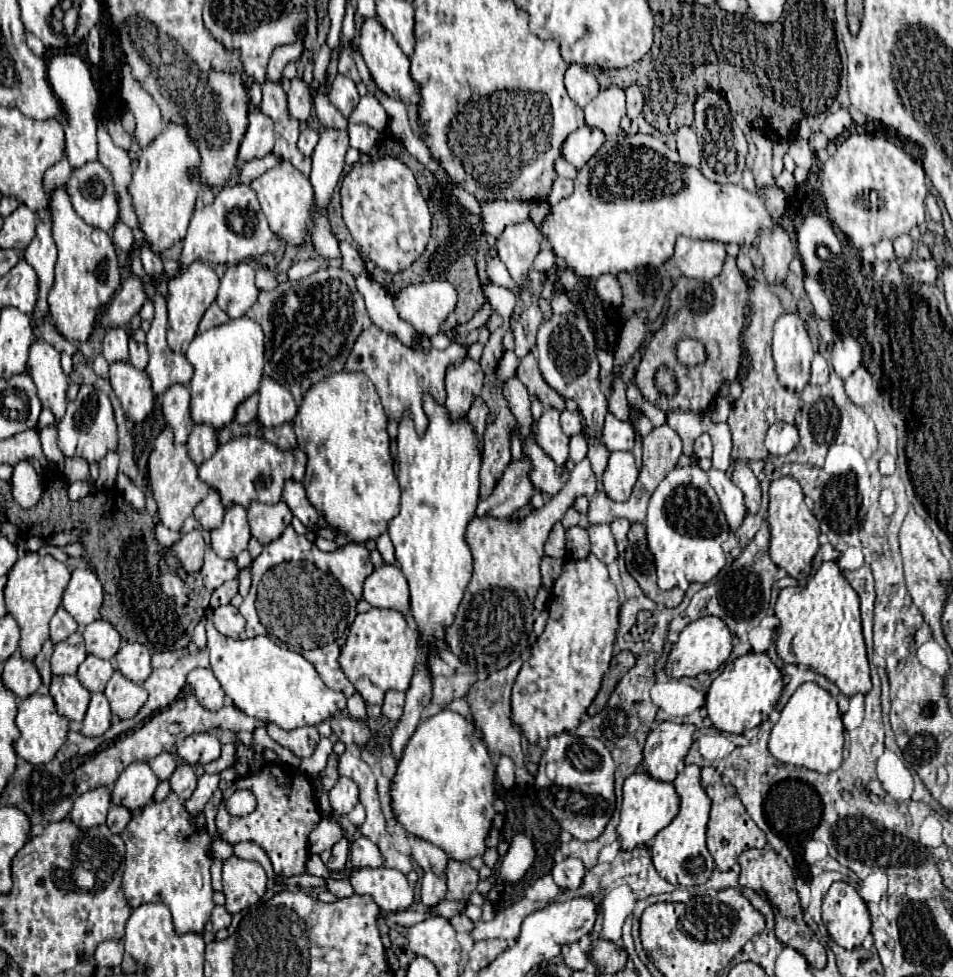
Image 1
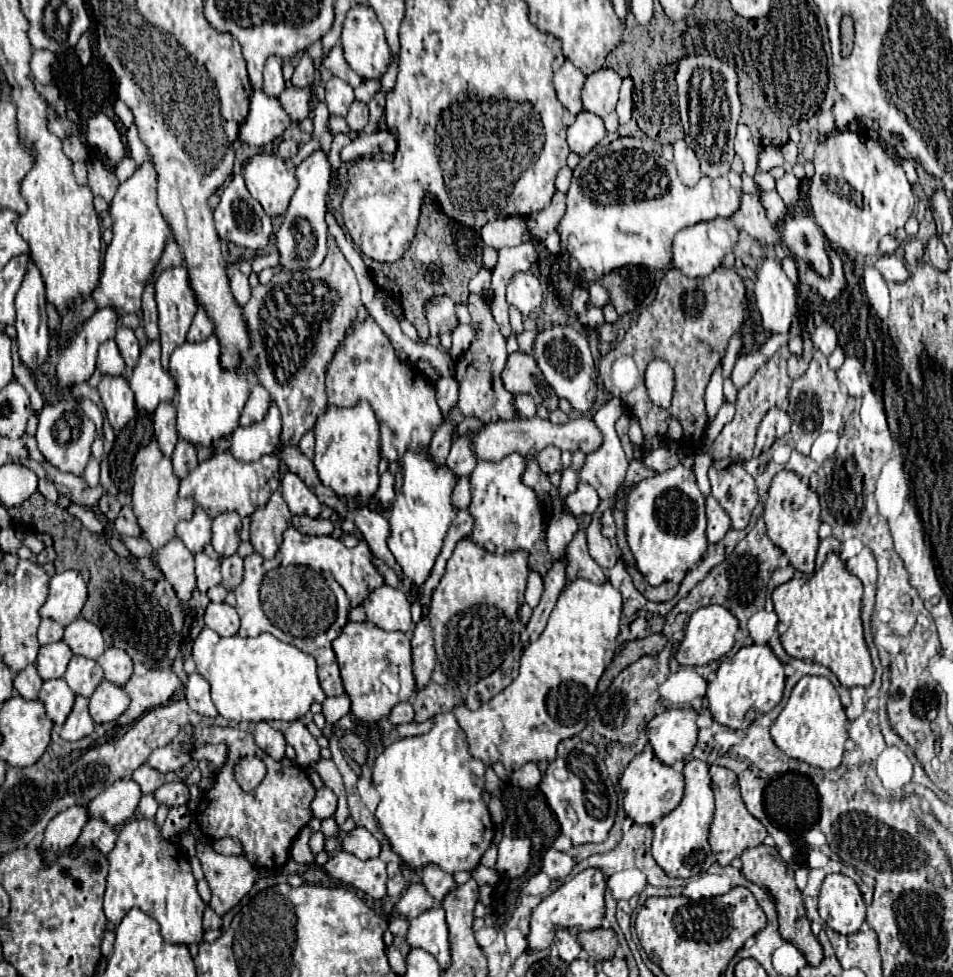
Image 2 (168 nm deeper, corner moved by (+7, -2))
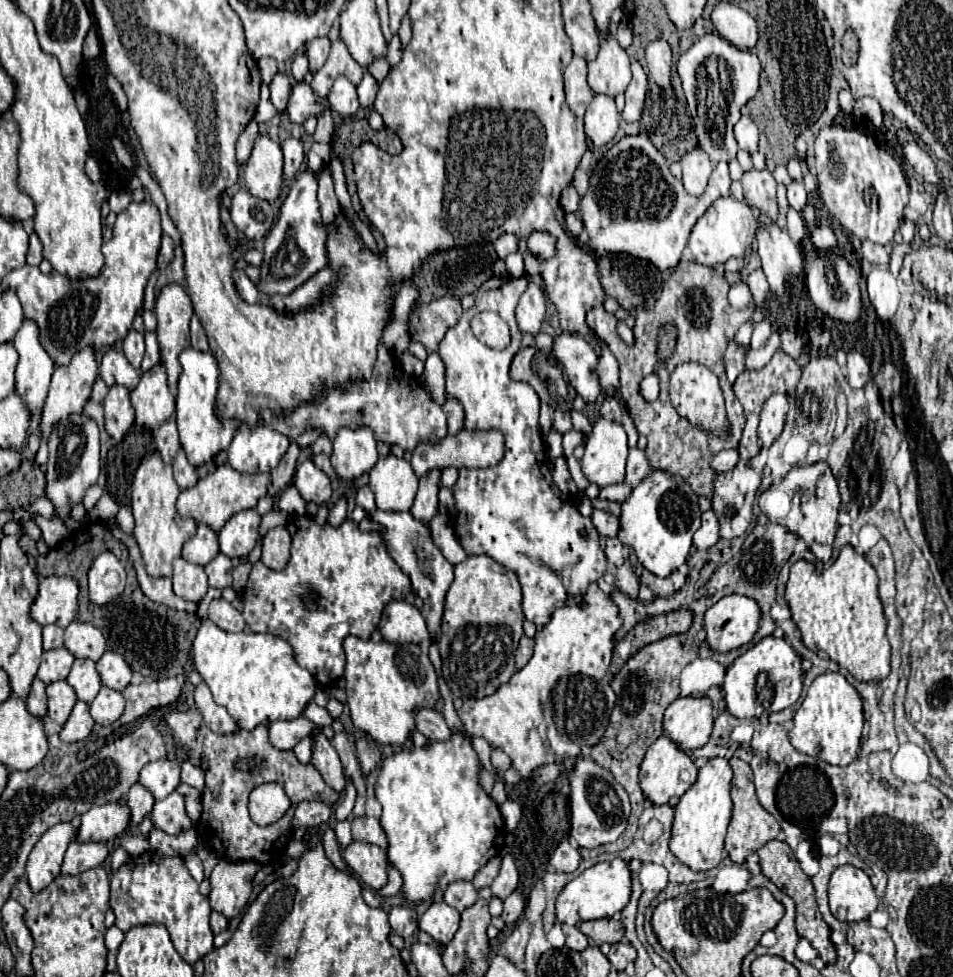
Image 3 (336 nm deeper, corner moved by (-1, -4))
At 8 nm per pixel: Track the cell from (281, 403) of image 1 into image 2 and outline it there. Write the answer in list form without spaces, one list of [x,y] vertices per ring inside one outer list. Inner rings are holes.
[[[272,402],[268,414],[262,422],[256,422],[246,428],[236,428],[230,438],[230,454],[240,462],[254,462],[276,450],[280,438],[280,410]]]

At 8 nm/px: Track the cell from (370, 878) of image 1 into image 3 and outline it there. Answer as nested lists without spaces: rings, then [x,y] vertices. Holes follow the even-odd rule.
[[[350,842],[342,852],[348,868],[372,890],[380,890],[388,882],[388,856],[382,848],[364,842]]]

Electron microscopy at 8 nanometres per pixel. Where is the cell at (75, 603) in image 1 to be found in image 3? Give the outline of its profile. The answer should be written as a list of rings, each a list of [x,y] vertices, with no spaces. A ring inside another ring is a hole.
[[[50,576],[42,578],[38,598],[30,610],[32,618],[46,626],[58,624],[66,628],[78,614],[78,582],[70,576]]]

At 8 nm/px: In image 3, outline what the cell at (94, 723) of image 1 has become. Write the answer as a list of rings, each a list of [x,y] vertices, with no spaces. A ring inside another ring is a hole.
[[[76,702],[68,722],[64,724],[60,738],[64,742],[78,742],[78,740],[86,740],[90,736],[94,728],[94,720],[90,716],[90,706],[86,702]]]

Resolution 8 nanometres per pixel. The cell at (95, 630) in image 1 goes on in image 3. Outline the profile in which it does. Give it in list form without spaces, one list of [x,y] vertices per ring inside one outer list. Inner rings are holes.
[[[74,620],[64,634],[64,646],[76,656],[76,658],[90,658],[98,662],[102,654],[106,652],[106,640],[102,632],[88,624],[88,622],[78,622]]]

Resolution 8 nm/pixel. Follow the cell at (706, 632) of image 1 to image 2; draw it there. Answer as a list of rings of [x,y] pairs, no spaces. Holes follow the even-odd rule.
[[[718,604],[698,608],[690,616],[690,622],[686,626],[686,638],[682,640],[676,658],[684,666],[702,666],[716,658],[722,658],[724,654],[728,654],[732,650],[732,646],[736,642],[736,638],[734,638],[736,632],[738,632],[738,618],[728,608],[718,606]]]

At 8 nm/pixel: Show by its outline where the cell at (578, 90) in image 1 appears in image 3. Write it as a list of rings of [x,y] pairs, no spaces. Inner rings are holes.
[[[574,56],[572,62],[564,70],[566,102],[568,102],[570,110],[576,114],[578,120],[584,118],[584,110],[586,110],[586,106],[594,98],[594,92],[590,90],[588,82],[586,82],[586,74],[588,74],[586,60],[584,58],[578,58],[578,56]]]

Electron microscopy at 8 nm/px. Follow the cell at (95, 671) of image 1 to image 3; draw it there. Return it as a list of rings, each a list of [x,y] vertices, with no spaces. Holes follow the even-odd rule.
[[[76,660],[66,682],[76,690],[78,700],[84,700],[86,704],[90,704],[96,698],[102,686],[100,674],[92,660]]]

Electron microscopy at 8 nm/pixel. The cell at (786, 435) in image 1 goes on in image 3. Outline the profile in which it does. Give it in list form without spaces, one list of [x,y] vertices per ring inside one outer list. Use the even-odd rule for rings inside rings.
[[[772,394],[760,412],[760,428],[758,436],[762,440],[762,446],[772,446],[780,432],[786,426],[786,414],[788,414],[788,400],[784,394]]]

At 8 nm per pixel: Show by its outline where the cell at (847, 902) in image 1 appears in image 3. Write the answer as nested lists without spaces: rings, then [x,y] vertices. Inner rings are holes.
[[[840,866],[834,870],[828,884],[830,912],[842,922],[862,922],[878,908],[878,898],[870,884],[870,878],[854,868]]]

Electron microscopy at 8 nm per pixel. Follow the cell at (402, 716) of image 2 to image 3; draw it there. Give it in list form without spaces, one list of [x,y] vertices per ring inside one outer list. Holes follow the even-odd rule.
[[[420,710],[416,714],[416,730],[420,730],[426,738],[446,740],[450,736],[450,728],[446,726],[444,716],[438,710]]]

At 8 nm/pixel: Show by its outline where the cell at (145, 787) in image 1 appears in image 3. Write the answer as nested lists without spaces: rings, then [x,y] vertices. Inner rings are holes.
[[[122,802],[92,806],[86,814],[82,814],[76,838],[80,842],[88,842],[88,840],[108,842],[110,838],[116,838],[128,830],[130,818],[132,818],[132,810],[128,808],[128,804]]]

